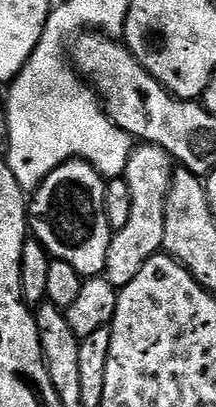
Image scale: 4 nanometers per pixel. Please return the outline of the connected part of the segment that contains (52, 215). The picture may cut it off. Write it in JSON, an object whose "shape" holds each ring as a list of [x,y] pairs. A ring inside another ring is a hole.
{"shape":[[[86,160],[60,164],[32,193],[28,205],[28,227],[54,260],[67,262],[82,278],[100,276],[107,266],[107,250],[114,231],[107,222],[105,209],[106,177],[100,176]]]}

